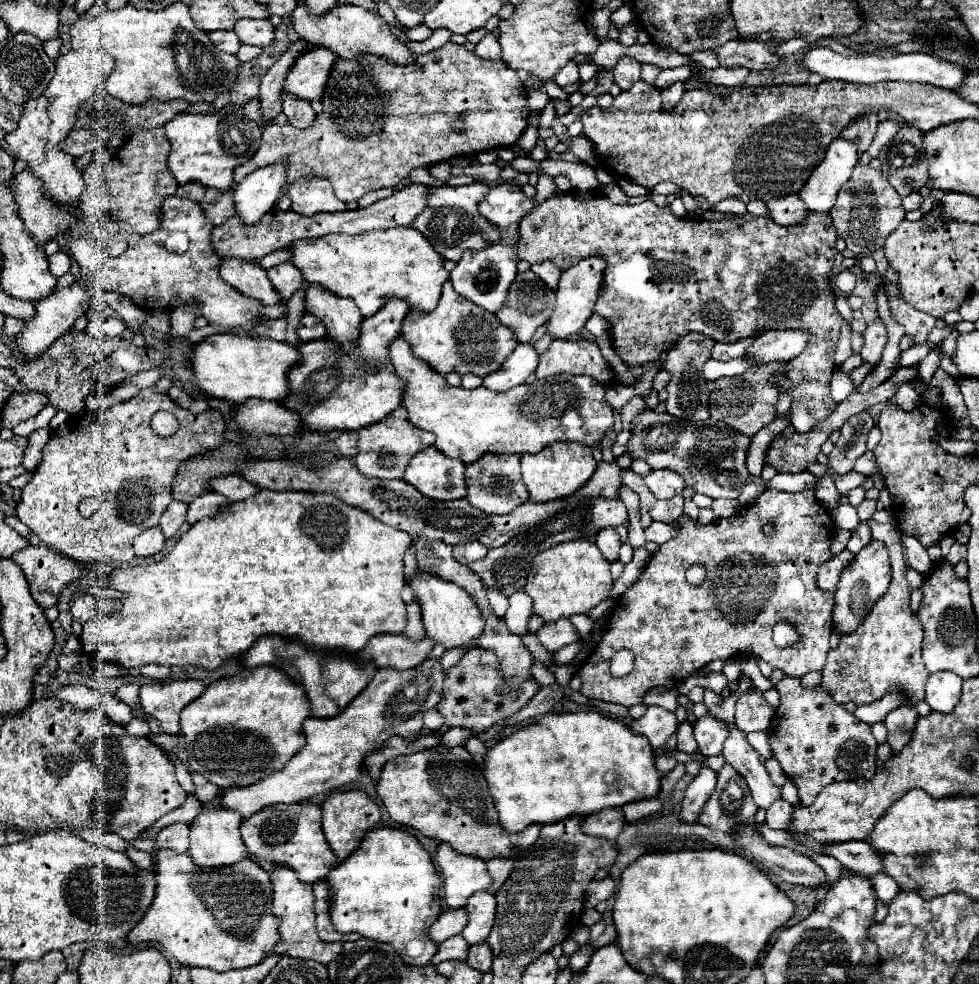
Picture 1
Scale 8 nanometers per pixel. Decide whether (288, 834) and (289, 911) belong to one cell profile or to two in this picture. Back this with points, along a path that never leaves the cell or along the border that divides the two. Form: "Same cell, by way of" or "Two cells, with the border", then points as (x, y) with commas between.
Two cells, with the border (274, 865), (287, 865), (287, 868), (292, 868), (292, 871), (296, 872), (298, 879), (302, 881), (302, 883), (309, 883), (310, 885), (313, 885)

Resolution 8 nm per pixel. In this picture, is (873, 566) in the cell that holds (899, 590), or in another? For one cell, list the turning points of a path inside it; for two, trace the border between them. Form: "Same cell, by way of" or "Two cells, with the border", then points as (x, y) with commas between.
Two cells, with the border (840, 634), (856, 630), (857, 626), (868, 616), (869, 610), (872, 610), (874, 603), (888, 590), (891, 583), (891, 563), (887, 543)

